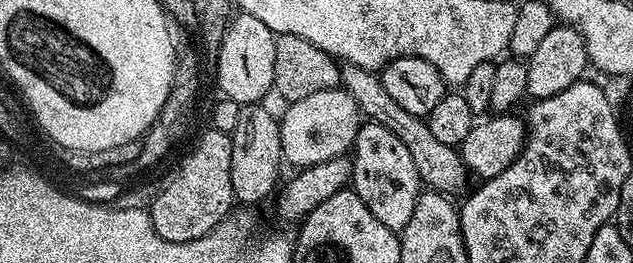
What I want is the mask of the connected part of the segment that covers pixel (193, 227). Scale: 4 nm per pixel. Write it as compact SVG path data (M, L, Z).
M210 133L196 147L196 152L190 157L189 164L179 171L179 175L168 183L162 197L156 195L157 204L149 208L152 227L156 227L156 235L168 239L168 243L188 243L192 239L200 239L208 235L217 225L231 216L230 208L236 205L232 191L232 143L229 133Z

